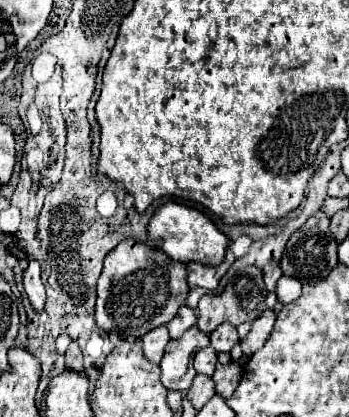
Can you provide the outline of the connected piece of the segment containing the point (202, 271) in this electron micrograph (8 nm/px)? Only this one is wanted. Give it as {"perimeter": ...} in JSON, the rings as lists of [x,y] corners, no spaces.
{"perimeter":[[[227,251],[225,261],[217,267],[207,267],[201,263],[189,263],[187,271],[189,271],[189,283],[193,287],[203,287],[203,289],[217,289],[219,279],[227,273],[227,269],[233,265],[235,255],[231,251]]]}

